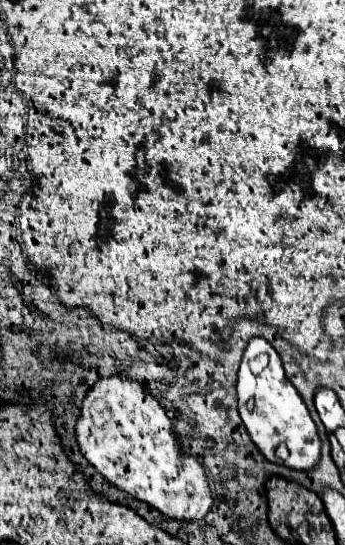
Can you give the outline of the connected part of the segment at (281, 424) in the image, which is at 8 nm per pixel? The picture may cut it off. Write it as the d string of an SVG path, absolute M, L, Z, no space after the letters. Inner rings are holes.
M254 336L248 340L248 346L242 356L242 364L238 370L238 384L236 384L236 396L238 396L238 412L240 418L254 440L254 444L260 448L260 452L274 462L274 450L278 444L286 444L290 450L290 456L286 458L286 466L298 468L298 470L310 470L316 466L320 458L320 438L316 432L316 424L310 418L310 412L298 394L298 390L290 384L290 380L284 374L282 360L278 352L260 336ZM258 354L268 354L270 362L260 374L252 374L248 360L256 358Z

